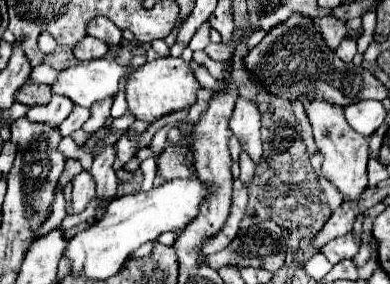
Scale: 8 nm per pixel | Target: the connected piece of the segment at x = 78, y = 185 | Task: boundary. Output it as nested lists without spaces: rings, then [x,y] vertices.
[[[81,172],[73,178],[73,192],[71,192],[71,210],[73,214],[81,214],[89,200],[95,198],[95,182],[91,180],[89,172]]]

